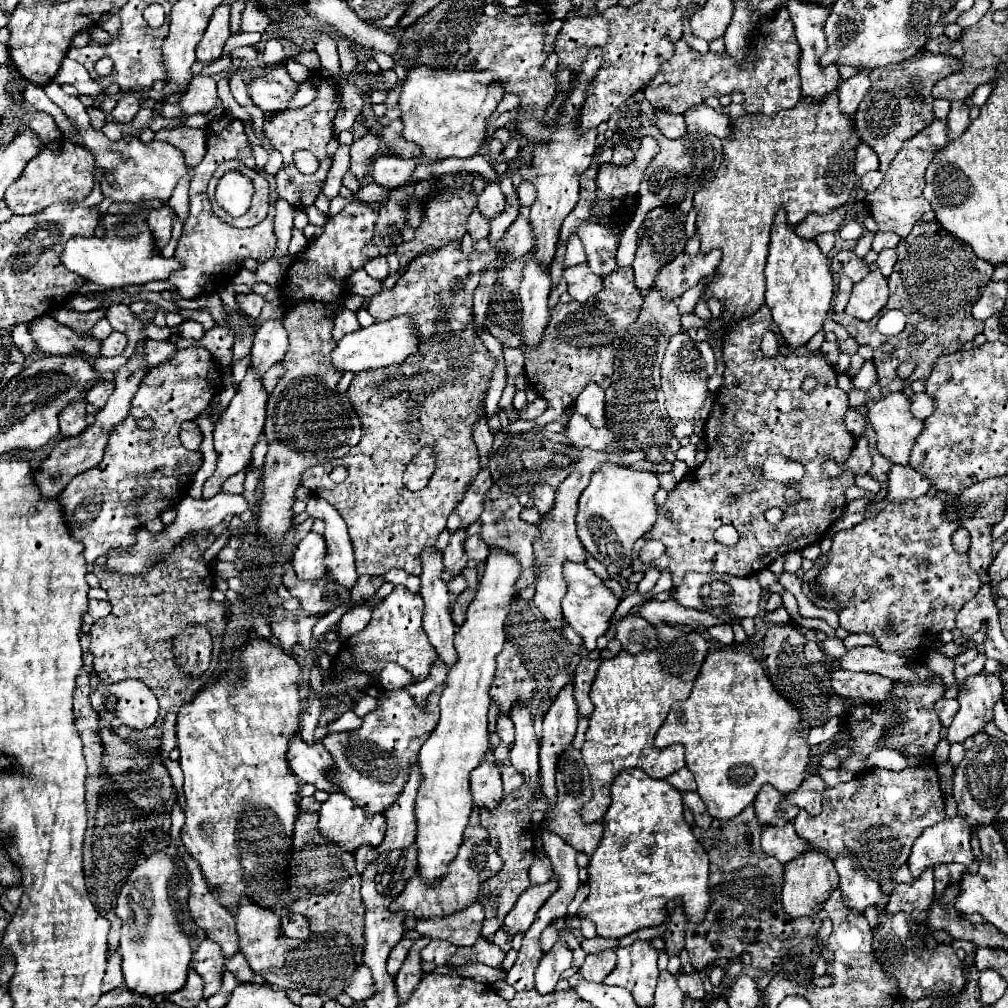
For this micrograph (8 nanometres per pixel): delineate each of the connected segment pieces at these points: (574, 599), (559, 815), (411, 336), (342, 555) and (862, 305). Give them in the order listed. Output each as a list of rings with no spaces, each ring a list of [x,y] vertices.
[[[565,561],[563,575],[565,575],[565,581],[567,581],[567,595],[563,597],[565,621],[583,637],[585,649],[595,651],[597,639],[603,637],[609,631],[609,621],[611,621],[617,605],[621,603],[621,599],[615,597],[613,591],[609,587],[605,587],[605,583],[583,563]]]
[[[569,747],[557,763],[557,789],[559,789],[559,797],[557,797],[557,807],[551,813],[549,829],[553,833],[557,833],[565,843],[569,843],[575,851],[593,855],[603,839],[603,825],[601,823],[583,823],[583,819],[581,819],[581,809],[593,797],[593,789],[591,789],[589,771],[583,763],[583,757],[573,747]]]
[[[399,315],[389,321],[373,323],[367,329],[359,329],[355,333],[345,335],[333,351],[333,363],[343,373],[345,371],[359,373],[359,371],[379,369],[379,367],[387,367],[387,365],[399,365],[409,355],[415,355],[417,351],[419,351],[419,331],[415,329],[411,315]]]
[[[313,495],[307,501],[307,513],[313,519],[325,521],[325,543],[327,543],[327,557],[325,557],[325,569],[333,581],[337,581],[343,589],[351,591],[357,585],[357,571],[355,571],[355,559],[353,559],[353,547],[351,539],[347,535],[347,525],[341,519],[341,515],[335,511],[333,505],[329,505],[325,499]]]
[[[871,271],[859,283],[853,285],[853,293],[845,307],[845,313],[861,321],[869,321],[885,307],[887,299],[889,299],[887,279],[879,271]]]

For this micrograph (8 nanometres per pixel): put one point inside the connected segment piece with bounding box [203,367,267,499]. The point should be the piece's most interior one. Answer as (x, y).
(235, 434)

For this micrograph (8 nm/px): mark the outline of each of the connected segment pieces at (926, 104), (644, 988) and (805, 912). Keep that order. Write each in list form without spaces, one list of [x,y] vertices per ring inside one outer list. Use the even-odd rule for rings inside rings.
[[[919,51],[917,55],[913,55],[913,59],[907,59],[905,63],[873,69],[869,73],[871,87],[857,109],[855,127],[859,139],[879,155],[879,171],[885,173],[895,155],[903,149],[905,141],[929,127],[929,123],[935,119],[931,109],[933,85],[939,79],[959,71],[961,67],[961,61],[949,59],[949,55],[929,55],[929,51]]]
[[[635,941],[629,947],[617,949],[617,967],[603,983],[625,987],[639,1007],[651,1007],[659,977],[657,955],[659,951],[649,941]]]
[[[809,849],[805,855],[793,859],[793,863],[785,865],[785,883],[783,883],[783,909],[791,917],[815,917],[821,911],[821,905],[831,897],[831,893],[839,887],[839,875],[825,859],[825,855],[817,855],[817,851]]]

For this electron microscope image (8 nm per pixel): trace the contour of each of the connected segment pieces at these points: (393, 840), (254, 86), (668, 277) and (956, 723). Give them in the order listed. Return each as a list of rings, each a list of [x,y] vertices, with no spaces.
[[[413,765],[413,771],[409,775],[409,781],[403,789],[403,793],[399,795],[397,803],[393,803],[387,811],[385,811],[385,819],[387,819],[387,833],[385,833],[385,841],[379,847],[379,853],[389,853],[393,849],[405,851],[415,843],[415,795],[417,795],[417,787],[421,783],[421,775],[419,775],[419,767]]]
[[[281,67],[267,69],[265,75],[249,83],[249,95],[261,111],[285,111],[293,93],[299,89],[299,83],[291,79],[289,71]]]
[[[715,249],[709,255],[685,255],[679,253],[671,263],[667,263],[657,275],[653,287],[657,287],[667,301],[677,299],[681,293],[697,285],[703,277],[711,277],[721,261],[721,253]]]
[[[973,675],[969,677],[965,683],[963,683],[963,691],[959,693],[959,711],[957,715],[953,717],[953,723],[949,725],[949,735],[947,735],[947,741],[949,743],[963,743],[967,737],[973,737],[981,731],[985,731],[987,723],[993,721],[993,705],[1003,697],[1003,683],[999,677],[995,675]]]

